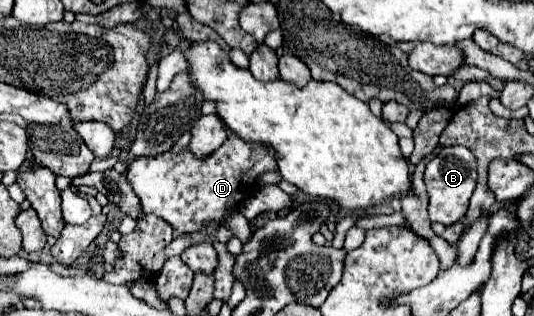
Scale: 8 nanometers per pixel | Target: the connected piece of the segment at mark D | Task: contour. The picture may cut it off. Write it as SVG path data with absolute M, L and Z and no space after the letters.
M229 134L223 146L203 160L197 160L189 150L183 150L177 156L165 152L157 158L135 158L129 164L127 180L141 198L145 214L167 220L173 226L175 236L181 236L199 232L211 222L223 224L227 214L233 214L237 210L235 206L252 194L251 184L269 170L277 170L269 148L243 142L239 136Z

